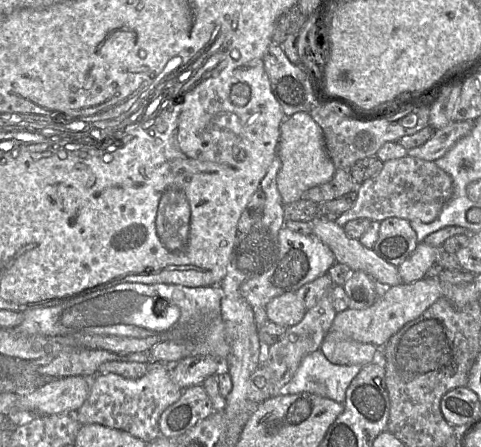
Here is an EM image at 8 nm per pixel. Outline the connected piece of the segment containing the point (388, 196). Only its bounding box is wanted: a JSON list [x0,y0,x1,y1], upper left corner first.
[335,156,453,226]

